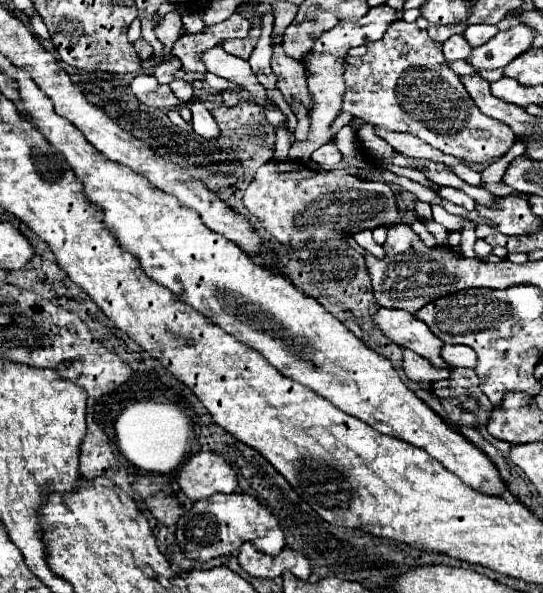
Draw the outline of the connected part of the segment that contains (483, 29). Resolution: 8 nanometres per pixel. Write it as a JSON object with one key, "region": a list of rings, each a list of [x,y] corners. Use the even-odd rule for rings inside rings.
{"region":[[[470,25],[464,33],[466,41],[472,45],[472,47],[480,47],[484,45],[486,41],[490,41],[494,35],[498,33],[498,27],[496,25]]]}

